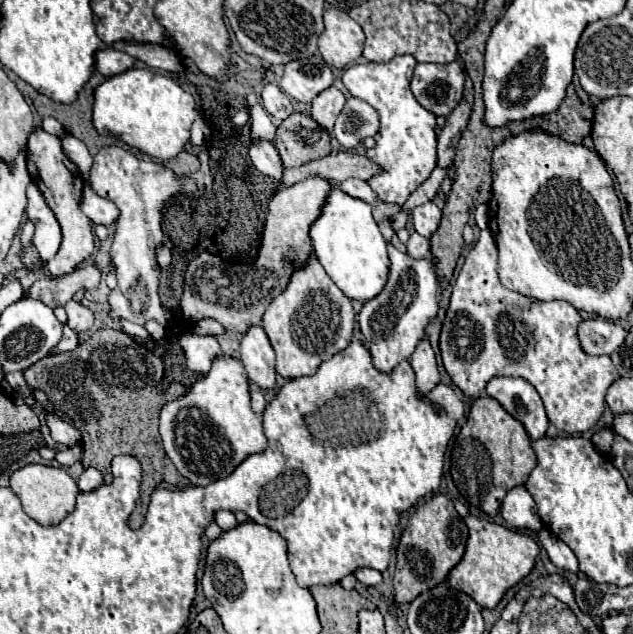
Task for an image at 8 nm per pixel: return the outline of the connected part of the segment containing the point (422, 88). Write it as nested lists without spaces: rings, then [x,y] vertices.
[[[457,61],[445,65],[419,63],[411,81],[413,95],[425,109],[447,117],[457,105],[457,73],[465,73]]]

